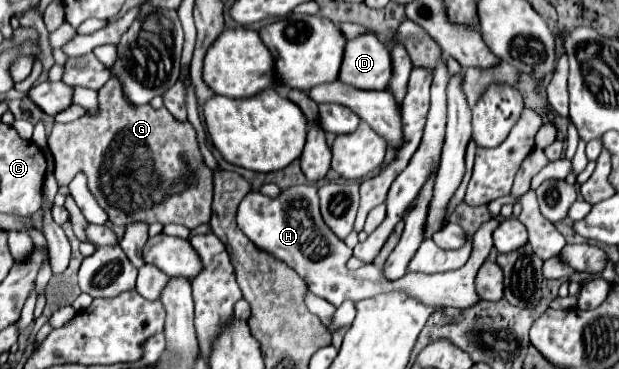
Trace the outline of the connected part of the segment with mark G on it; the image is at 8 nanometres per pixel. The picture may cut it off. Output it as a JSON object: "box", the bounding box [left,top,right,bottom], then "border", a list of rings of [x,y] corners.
{"box":[47,77,213,229],"border":[[[115,77],[109,79],[99,89],[99,113],[83,115],[73,123],[53,123],[53,131],[47,139],[47,147],[55,159],[55,177],[59,185],[69,185],[77,171],[83,171],[89,179],[89,191],[109,215],[113,225],[127,225],[139,219],[147,219],[147,223],[179,223],[189,229],[195,229],[211,219],[211,203],[213,203],[213,171],[205,165],[197,133],[189,121],[177,121],[171,113],[161,107],[153,109],[151,105],[129,105],[121,93],[119,81]]]}

